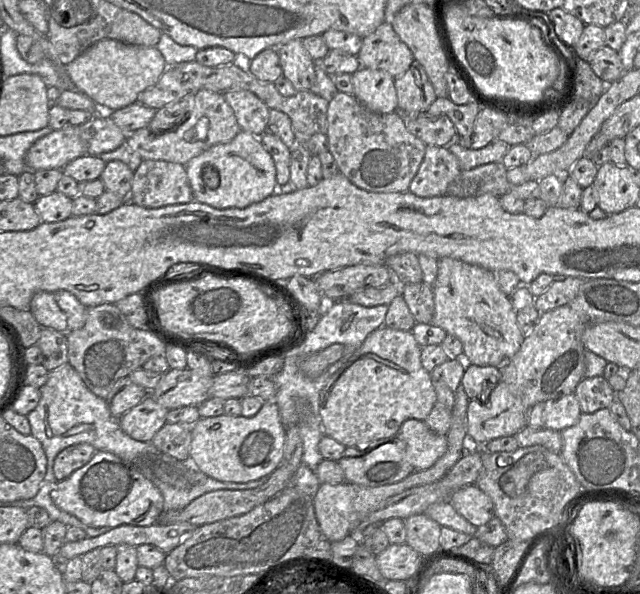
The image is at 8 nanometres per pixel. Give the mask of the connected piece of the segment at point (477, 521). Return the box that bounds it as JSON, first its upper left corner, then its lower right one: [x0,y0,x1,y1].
[448,484,495,527]

